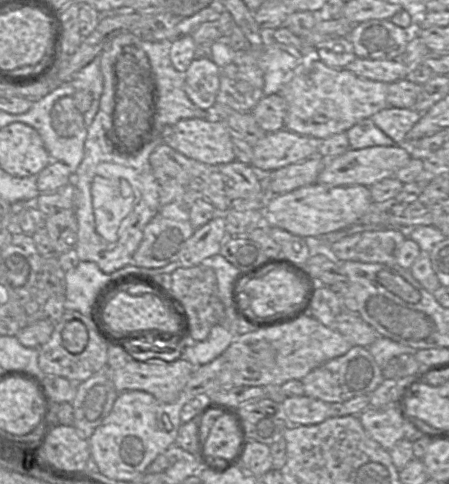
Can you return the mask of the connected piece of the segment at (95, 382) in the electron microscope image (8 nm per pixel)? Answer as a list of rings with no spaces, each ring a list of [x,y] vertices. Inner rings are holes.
[[[104,372],[78,384],[77,394],[71,402],[73,426],[89,440],[93,431],[112,410],[118,394],[113,381]]]

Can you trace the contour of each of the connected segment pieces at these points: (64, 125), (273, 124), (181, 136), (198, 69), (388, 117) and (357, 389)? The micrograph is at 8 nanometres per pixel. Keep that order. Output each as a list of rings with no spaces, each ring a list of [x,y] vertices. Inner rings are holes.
[[[72,96],[58,99],[54,103],[50,115],[53,129],[62,138],[78,134],[85,126],[84,116],[77,109]]]
[[[280,94],[263,96],[251,113],[258,125],[267,133],[284,128],[288,104]]]
[[[191,118],[174,125],[170,146],[184,156],[211,165],[236,160],[232,136],[222,120]]]
[[[195,58],[185,75],[185,92],[199,108],[209,110],[216,102],[221,68],[211,58]]]
[[[387,107],[370,119],[396,144],[406,144],[406,135],[420,120],[423,113],[407,108]]]
[[[354,345],[346,354],[315,368],[301,379],[305,390],[304,396],[313,397],[330,404],[370,394],[383,381],[381,367],[376,363],[368,348],[357,345]]]

